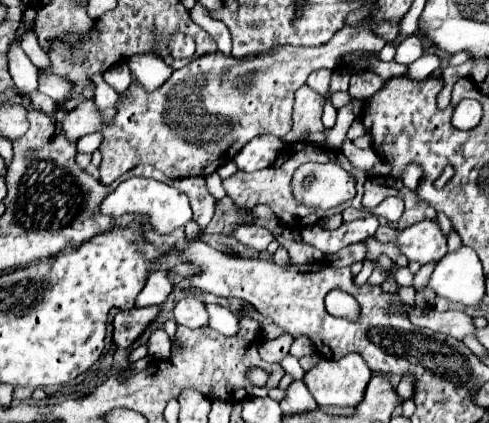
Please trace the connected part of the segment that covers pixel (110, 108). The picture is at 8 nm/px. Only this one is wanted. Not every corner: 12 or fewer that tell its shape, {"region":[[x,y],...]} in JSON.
{"region":[[92,76],[96,84],[94,102],[108,122],[116,114],[120,94],[104,82]]}

